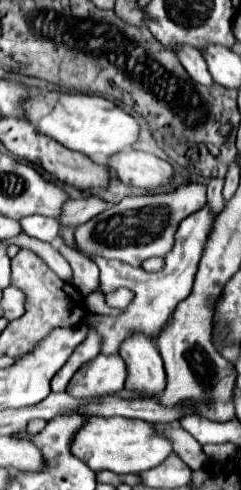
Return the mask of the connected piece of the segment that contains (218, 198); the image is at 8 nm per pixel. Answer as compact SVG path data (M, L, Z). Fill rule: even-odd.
M212 178L208 182L208 204L212 204L212 208L220 208L220 204L224 202L222 188L224 188L224 178Z

